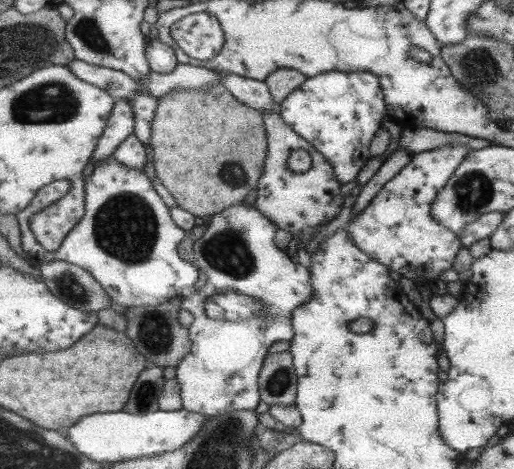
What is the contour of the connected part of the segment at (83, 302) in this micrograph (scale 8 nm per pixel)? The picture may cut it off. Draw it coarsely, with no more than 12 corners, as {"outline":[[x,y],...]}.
{"outline":[[59,260],[36,264],[51,293],[93,312],[111,298],[86,269]]}

